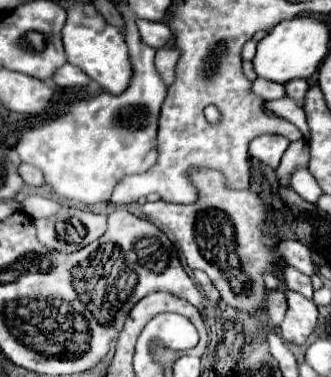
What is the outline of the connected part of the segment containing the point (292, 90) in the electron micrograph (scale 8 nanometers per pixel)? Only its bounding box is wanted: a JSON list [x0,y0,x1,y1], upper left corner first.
[285,78,309,104]

